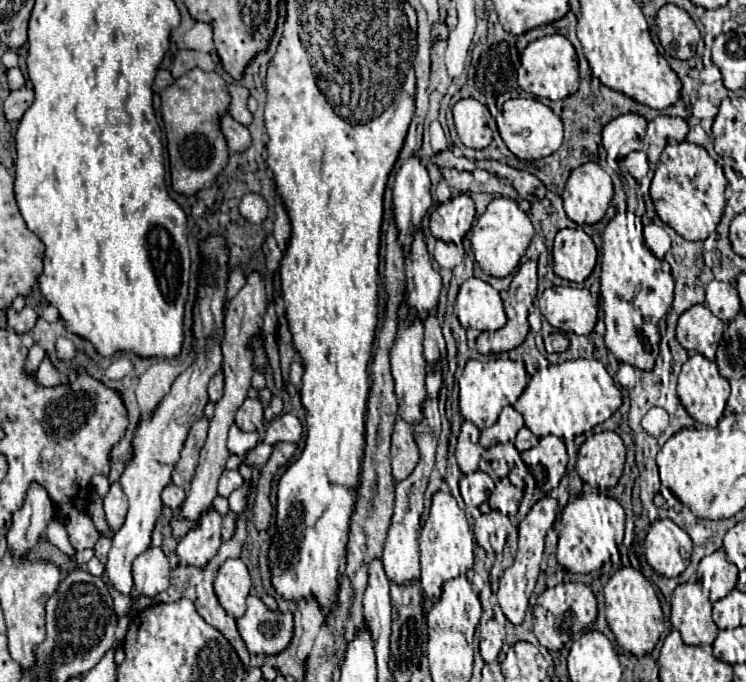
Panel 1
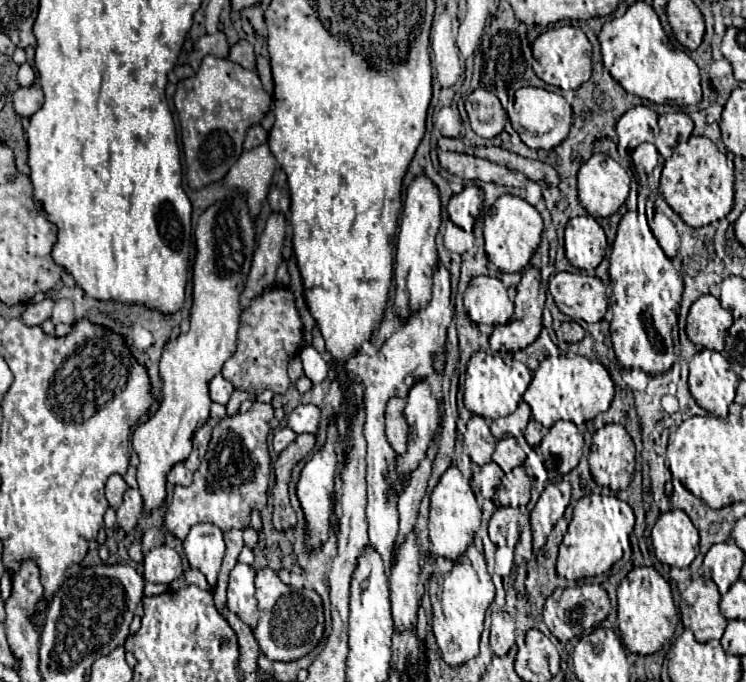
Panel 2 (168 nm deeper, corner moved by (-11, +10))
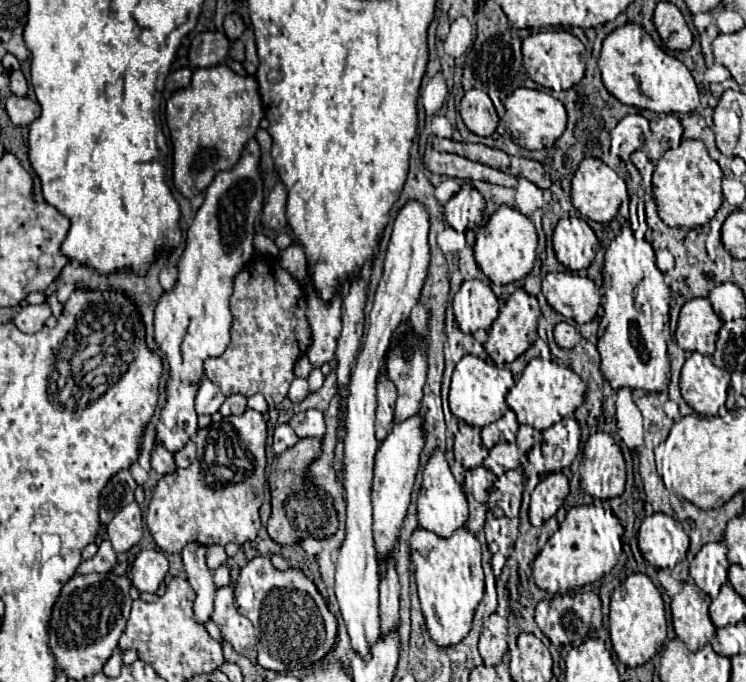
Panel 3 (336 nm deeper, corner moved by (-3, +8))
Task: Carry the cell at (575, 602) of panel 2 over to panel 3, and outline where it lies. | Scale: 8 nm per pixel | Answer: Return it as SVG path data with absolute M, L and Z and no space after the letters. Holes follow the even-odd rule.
M583 592L583 594L575 594L575 596L557 594L553 598L545 598L537 604L535 622L541 628L541 632L551 640L551 644L555 644L555 646L579 644L589 636L589 632L601 628L601 624L603 624L601 600L595 592Z

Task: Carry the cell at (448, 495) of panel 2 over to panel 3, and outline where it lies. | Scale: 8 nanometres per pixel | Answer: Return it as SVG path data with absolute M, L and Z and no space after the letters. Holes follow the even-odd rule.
M435 450L435 454L431 454L429 462L425 464L423 482L421 482L421 490L419 490L419 498L417 498L417 514L419 514L421 528L431 530L443 538L451 536L457 528L465 526L465 520L469 516L467 498L465 498L461 486L457 484L457 480L453 478L449 464L445 460L445 454L441 450Z

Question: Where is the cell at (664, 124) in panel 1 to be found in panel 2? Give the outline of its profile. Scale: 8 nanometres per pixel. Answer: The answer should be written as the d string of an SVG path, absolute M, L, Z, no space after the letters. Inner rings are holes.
M671 112L659 116L661 134L655 140L655 146L663 158L671 156L673 146L679 141L687 141L693 132L693 121L684 112Z

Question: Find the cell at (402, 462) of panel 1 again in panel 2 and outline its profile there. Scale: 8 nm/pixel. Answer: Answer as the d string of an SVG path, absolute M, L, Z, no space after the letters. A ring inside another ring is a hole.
M391 398L387 402L387 412L385 412L385 432L391 448L403 456L407 452L407 420L403 416L405 408L405 398Z

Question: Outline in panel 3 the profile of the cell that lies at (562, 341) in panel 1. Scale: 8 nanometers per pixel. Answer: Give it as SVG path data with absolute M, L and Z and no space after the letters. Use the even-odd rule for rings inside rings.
M559 322L554 328L554 338L561 348L573 348L579 344L581 334L577 332L575 326L571 326L567 322Z

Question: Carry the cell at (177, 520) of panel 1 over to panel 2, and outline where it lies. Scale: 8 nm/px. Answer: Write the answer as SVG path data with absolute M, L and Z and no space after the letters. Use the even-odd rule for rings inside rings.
M253 402L249 412L235 414L227 418L223 430L223 420L213 426L213 438L209 450L193 474L191 486L177 486L173 492L171 506L165 514L165 526L177 538L185 540L191 526L199 522L211 522L223 532L231 528L243 530L249 526L251 508L263 510L267 504L267 482L269 482L269 452L267 452L267 434L269 420L273 418L271 404Z

